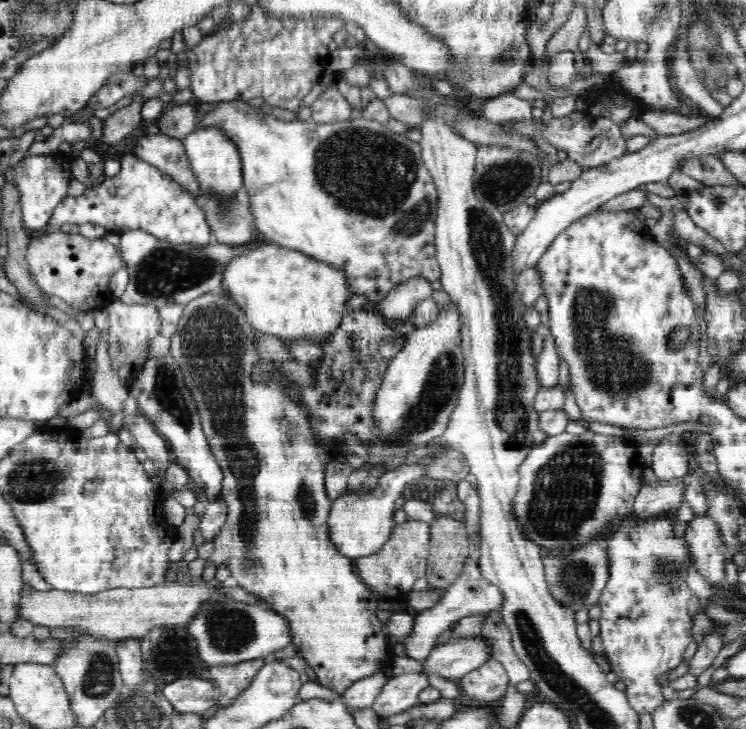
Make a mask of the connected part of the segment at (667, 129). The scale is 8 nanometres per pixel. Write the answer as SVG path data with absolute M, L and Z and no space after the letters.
M647 111L646 113L638 114L638 119L654 128L658 136L680 134L696 130L704 126L708 118L701 112L695 112L692 116L688 116L688 118L662 111Z

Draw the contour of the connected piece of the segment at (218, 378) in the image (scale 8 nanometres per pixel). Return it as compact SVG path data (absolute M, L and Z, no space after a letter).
M217 291L203 294L188 302L188 304L185 304L184 312L177 325L178 331L176 331L176 334L170 339L170 355L174 358L178 367L181 368L186 387L192 392L194 401L196 401L196 407L198 407L200 423L202 423L204 434L211 449L211 454L216 458L223 472L221 498L223 498L227 504L227 521L222 527L222 530L220 530L220 534L212 540L214 550L207 560L215 562L218 566L227 564L231 572L231 583L246 588L249 593L258 597L264 604L270 605L272 611L276 611L280 616L288 620L287 623L290 627L292 643L296 646L298 655L311 666L319 684L322 686L329 688L332 692L343 694L354 682L358 682L358 680L362 680L362 678L366 678L366 676L386 673L394 654L389 648L387 642L388 636L386 632L384 632L383 623L376 617L379 597L367 584L364 584L364 581L358 576L354 560L340 554L329 538L330 529L328 520L331 500L328 498L325 489L325 470L327 466L325 458L328 455L328 451L318 443L317 438L313 435L303 408L298 401L293 398L295 394L293 394L293 390L291 390L291 382L289 381L288 374L277 366L273 366L274 370L270 372L269 377L271 378L269 380L265 382L254 382L252 376L255 370L253 370L253 368L262 359L262 357L258 355L258 351L256 351L256 345L254 345L257 332L254 331L250 323L246 321L244 311L242 311L231 298L227 298L227 296L223 294L223 291L221 293Z

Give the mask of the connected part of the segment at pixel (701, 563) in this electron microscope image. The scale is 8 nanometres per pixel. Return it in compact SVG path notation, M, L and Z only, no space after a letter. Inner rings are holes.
M707 514L694 516L687 523L683 539L696 570L712 584L725 582L724 564L729 551L723 544L718 525Z

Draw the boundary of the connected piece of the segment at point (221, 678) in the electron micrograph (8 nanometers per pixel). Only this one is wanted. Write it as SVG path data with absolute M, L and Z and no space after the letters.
M263 658L228 666L210 666L215 683L215 702L219 708L230 706L250 686L256 673L264 666Z

